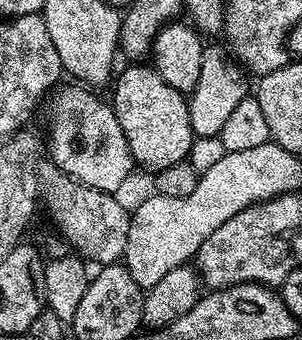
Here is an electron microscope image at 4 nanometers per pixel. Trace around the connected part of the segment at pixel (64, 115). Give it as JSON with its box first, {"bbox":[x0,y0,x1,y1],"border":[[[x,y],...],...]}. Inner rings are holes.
{"bbox":[46,84,134,192],"border":[[[71,84],[65,90],[57,89],[56,103],[52,106],[52,123],[46,134],[46,150],[52,153],[51,161],[64,174],[69,174],[76,181],[109,192],[119,191],[119,186],[128,178],[128,173],[134,170],[132,153],[126,144],[126,136],[122,132],[122,124],[118,124],[118,116],[112,111],[111,105],[99,98],[99,93],[88,88],[79,88]]]}

